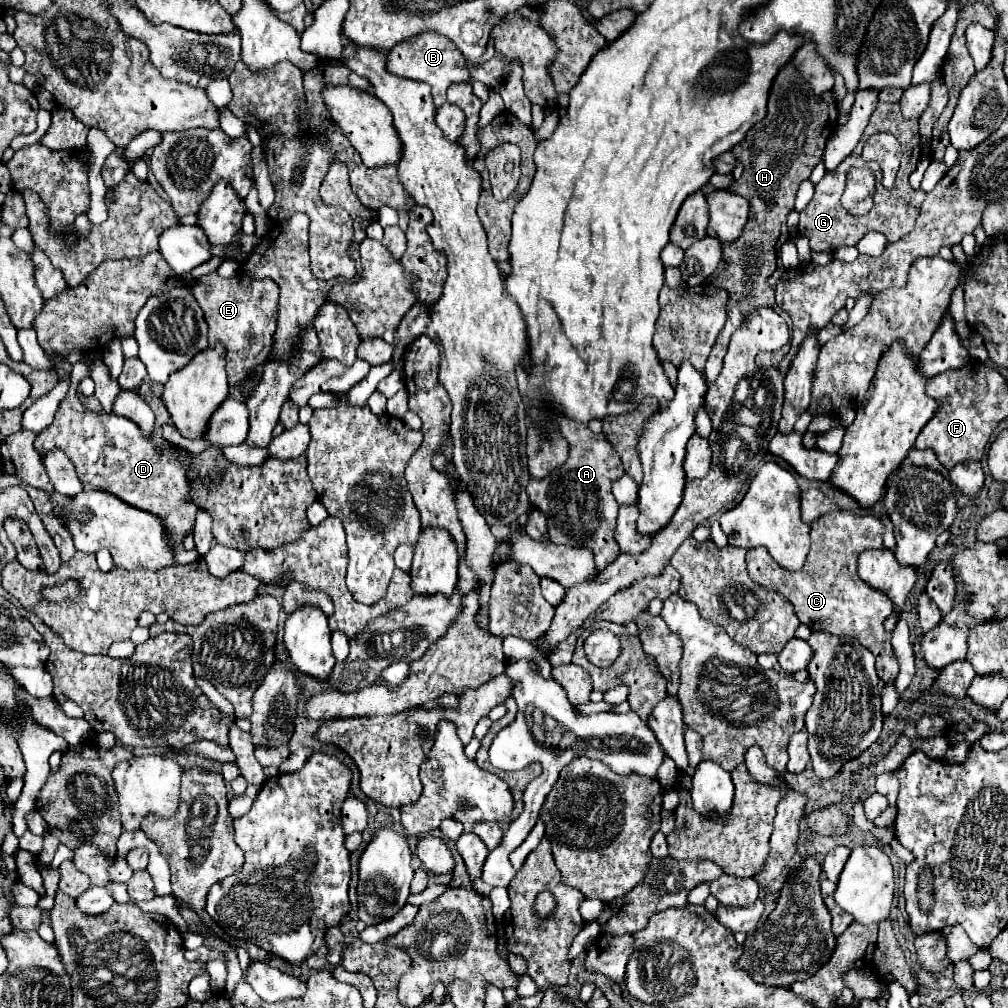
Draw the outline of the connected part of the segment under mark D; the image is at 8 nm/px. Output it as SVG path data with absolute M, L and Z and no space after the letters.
M72 380L72 392L60 404L54 422L36 436L34 448L44 454L52 448L64 448L68 458L78 470L78 478L86 492L104 490L112 492L122 502L150 512L162 520L168 544L178 548L188 534L194 532L194 520L198 508L188 500L188 464L180 464L174 454L174 446L160 434L142 436L142 432L118 414L88 412L76 396L76 380Z

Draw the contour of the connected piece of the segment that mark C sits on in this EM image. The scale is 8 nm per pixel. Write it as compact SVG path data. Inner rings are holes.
M828 512L812 522L812 548L806 564L798 572L780 568L766 548L748 550L748 574L764 586L774 586L794 606L802 624L808 622L814 630L826 630L834 636L850 636L864 644L876 656L876 674L884 684L892 684L898 676L898 658L890 644L890 634L884 630L884 620L892 616L892 600L872 586L864 584L856 574L858 556L864 550L882 548L882 522L870 512L848 514Z

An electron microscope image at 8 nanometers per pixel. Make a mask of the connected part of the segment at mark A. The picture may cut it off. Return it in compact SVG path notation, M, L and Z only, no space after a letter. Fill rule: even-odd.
M560 414L554 416L552 420L570 444L568 460L554 472L550 472L546 478L542 480L532 478L530 484L526 486L526 492L532 506L546 516L550 542L576 548L590 548L594 552L596 570L602 572L620 554L620 548L614 540L618 504L616 498L612 496L614 480L624 474L620 456L602 434L590 432L584 424L568 420L566 416ZM578 508L592 516L578 516Z

